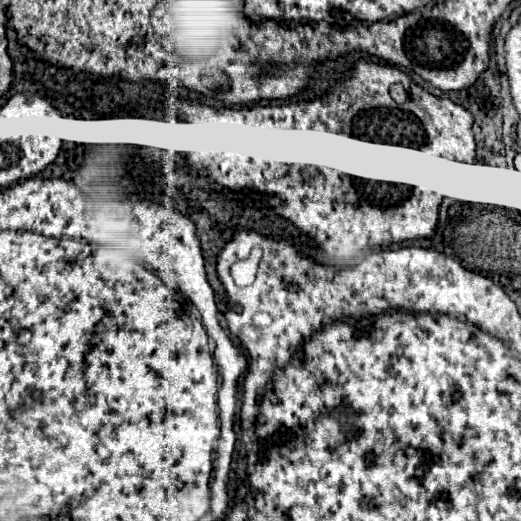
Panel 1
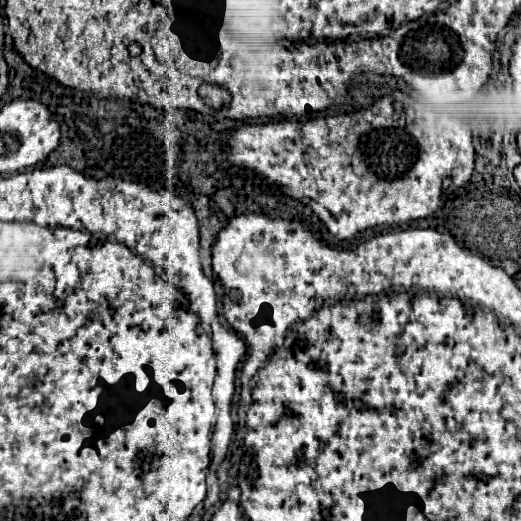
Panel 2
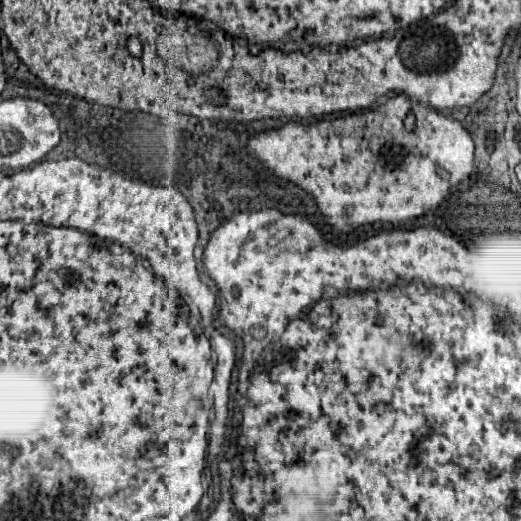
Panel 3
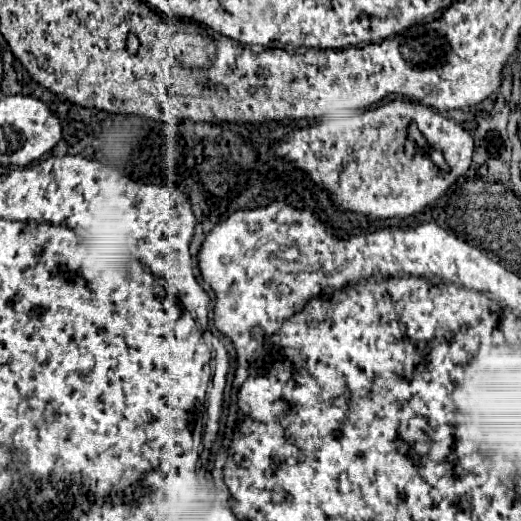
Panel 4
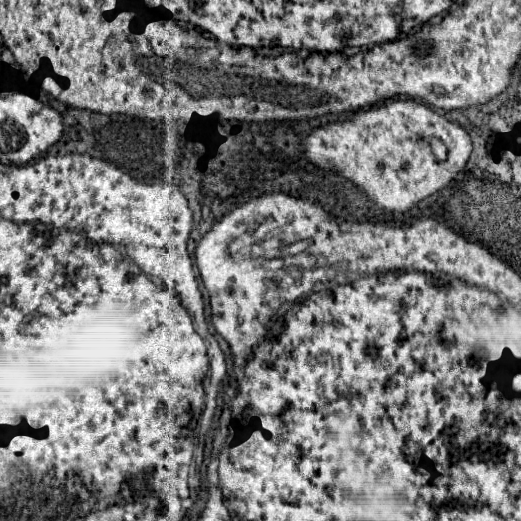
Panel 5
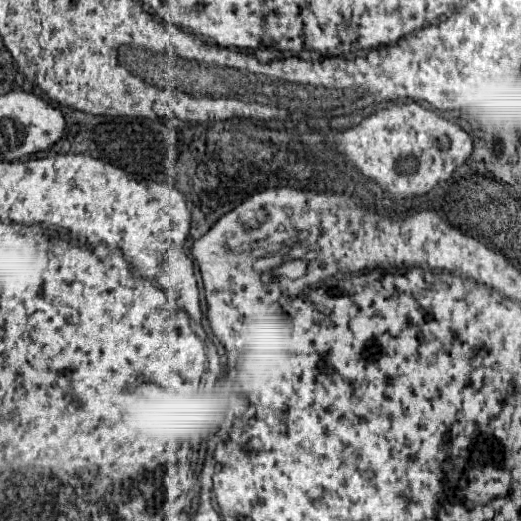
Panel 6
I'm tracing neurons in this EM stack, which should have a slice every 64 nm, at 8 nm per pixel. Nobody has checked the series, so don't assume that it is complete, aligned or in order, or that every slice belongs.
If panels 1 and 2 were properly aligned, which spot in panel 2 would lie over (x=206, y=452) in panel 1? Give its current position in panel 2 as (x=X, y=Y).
(x=207, y=439)

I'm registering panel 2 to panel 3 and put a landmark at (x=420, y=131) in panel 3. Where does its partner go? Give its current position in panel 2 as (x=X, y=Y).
(x=420, y=131)

